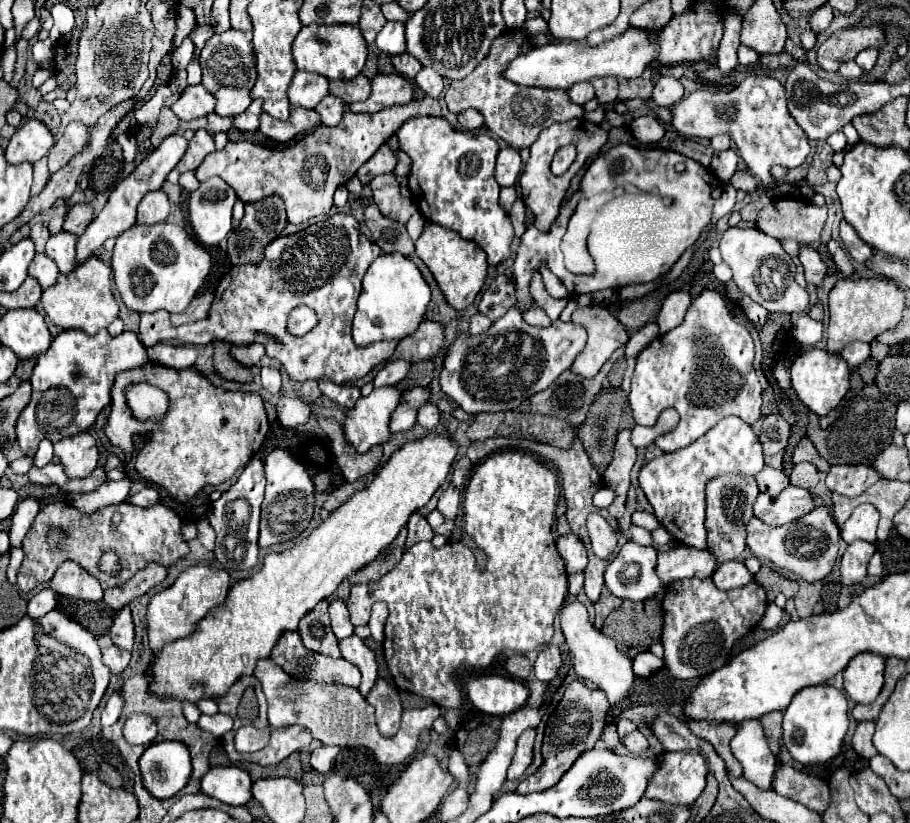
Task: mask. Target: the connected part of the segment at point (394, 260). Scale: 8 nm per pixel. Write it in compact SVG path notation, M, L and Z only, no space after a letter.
M382 254L378 256L364 280L362 292L358 298L358 312L354 316L352 336L356 346L364 348L382 340L402 340L408 334L414 334L424 320L426 308L430 302L430 286L416 268L416 264L402 254Z

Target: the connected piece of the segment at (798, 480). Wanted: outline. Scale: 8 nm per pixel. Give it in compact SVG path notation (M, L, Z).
M802 462L802 464L796 464L792 474L790 474L790 482L800 486L800 488L814 488L818 484L818 470L814 464L808 464L808 462Z

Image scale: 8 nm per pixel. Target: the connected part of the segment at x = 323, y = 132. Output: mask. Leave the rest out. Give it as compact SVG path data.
M424 96L422 100L412 100L404 106L394 106L374 114L354 114L346 110L338 126L318 126L308 136L282 150L246 140L228 142L224 150L212 152L204 158L202 166L196 170L196 178L204 182L212 176L220 176L234 188L238 200L242 202L256 202L264 196L278 194L286 202L288 222L302 224L314 216L328 214L336 188L344 186L406 120L416 116L442 116L438 100Z

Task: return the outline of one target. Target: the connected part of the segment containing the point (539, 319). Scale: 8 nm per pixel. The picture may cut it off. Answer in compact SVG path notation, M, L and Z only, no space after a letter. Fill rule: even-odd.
M532 302L532 306L528 306L528 310L522 310L522 318L524 322L532 324L532 326L550 326L550 318L548 314L544 314L544 310L540 310L540 306L536 302Z

